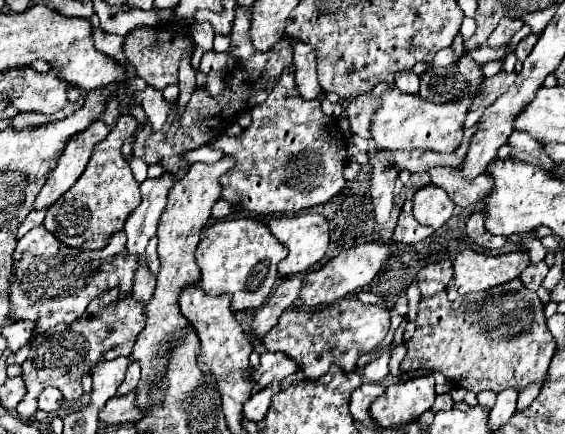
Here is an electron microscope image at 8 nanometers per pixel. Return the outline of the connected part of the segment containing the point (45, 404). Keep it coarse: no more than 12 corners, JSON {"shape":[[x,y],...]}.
{"shape":[[47,387],[39,395],[39,409],[53,415],[63,405],[59,389]]}

